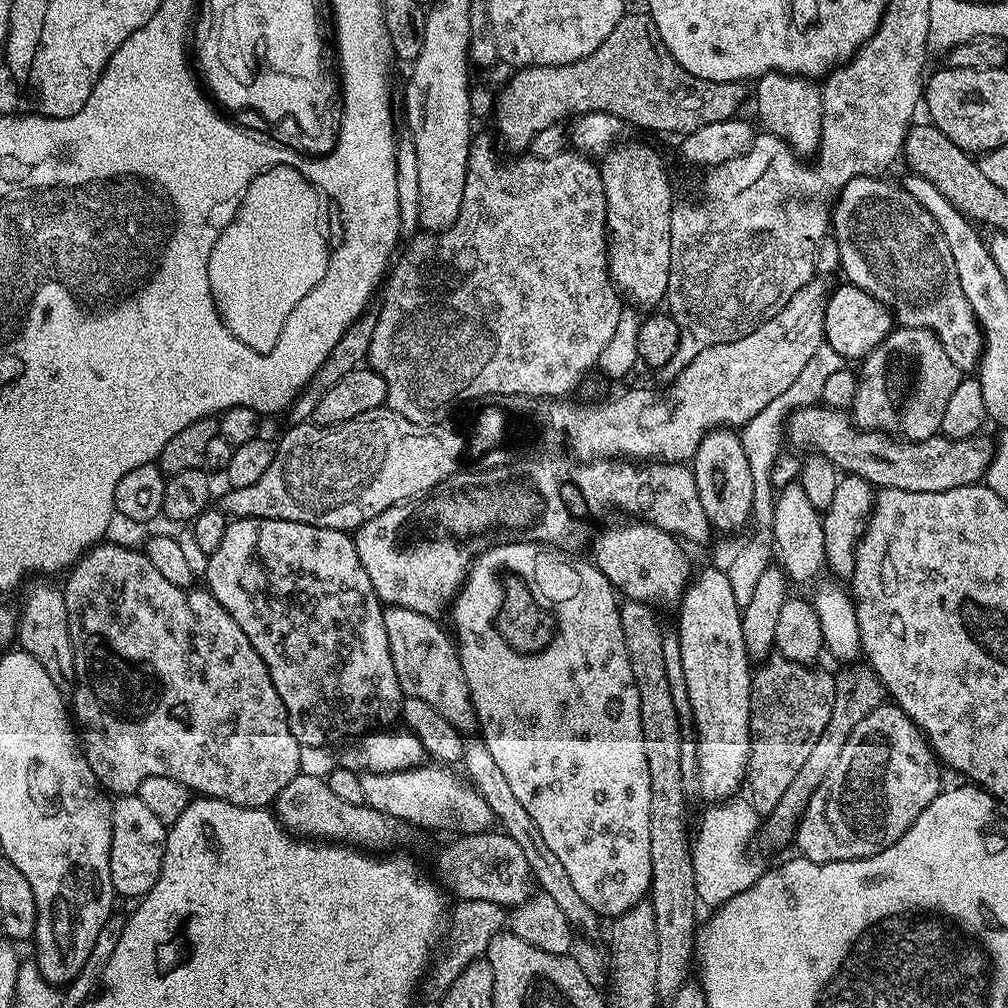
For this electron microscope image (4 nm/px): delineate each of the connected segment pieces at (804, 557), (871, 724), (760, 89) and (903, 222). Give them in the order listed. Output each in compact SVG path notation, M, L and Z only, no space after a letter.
M799 482L790 483L779 489L775 497L773 545L780 567L795 583L796 580L800 584L806 583L807 580L816 580L820 576L820 571L825 571L824 522L821 513L810 502L810 498L806 498L806 490L802 490Z
M896 703L877 704L854 726L850 738L846 738L846 746L842 746L842 754L838 754L838 762L830 766L824 781L814 790L796 828L794 844L800 847L799 855L810 862L825 864L835 860L865 860L894 846L914 826L918 814L942 791L940 771L938 757L919 726Z
M768 72L756 84L756 112L760 115L763 131L782 138L797 154L815 153L822 134L822 94L811 79L791 76L785 72Z
M872 176L851 179L831 205L830 232L837 240L843 279L866 290L868 296L887 306L897 325L933 332L938 342L942 342L942 350L950 354L950 362L957 364L961 373L975 373L984 350L984 334L966 294L962 292L962 282L958 282L958 270L954 270L954 258L950 246L946 246L946 237L942 230L938 230L938 222L926 214L909 192L883 180Z

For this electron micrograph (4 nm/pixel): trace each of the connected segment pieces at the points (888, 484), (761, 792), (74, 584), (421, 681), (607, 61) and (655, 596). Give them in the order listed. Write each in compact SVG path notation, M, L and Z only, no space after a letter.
M823 406L800 407L792 413L786 423L787 443L796 448L808 448L813 453L824 456L844 474L861 476L869 484L881 488L898 488L915 492L937 492L938 490L954 490L958 486L966 486L983 481L988 471L988 462L994 451L993 441L981 438L953 438L943 434L930 436L925 440L905 440L893 438L889 433L875 430L861 430L854 423L847 411L839 408Z
M779 654L767 657L753 671L750 690L750 758L746 777L746 792L748 788L746 799L760 818L769 816L774 806L778 806L782 794L790 787L790 782L794 782L798 770L802 770L810 750L814 750L814 742L822 738L822 730L826 730L826 722L830 722L830 710L834 706L835 693L836 678L831 671L823 672L820 666L799 664Z
M101 542L89 548L67 573L68 581L62 584L70 642L74 646L74 670L76 682L70 692L70 712L78 729L78 740L82 751L90 762L90 770L95 774L100 787L109 794L130 796L139 793L140 784L151 776L174 778L182 782L193 793L213 800L225 800L234 806L247 808L268 808L276 796L300 771L300 743L290 730L290 722L286 714L286 706L282 698L278 698L278 690L274 690L274 682L270 678L270 670L266 662L250 646L250 638L242 634L242 626L226 614L224 607L213 598L212 593L204 586L179 588L174 582L169 582L154 565L146 558L143 551L123 548L120 544Z
M384 608L386 638L390 638L390 658L394 658L394 674L398 674L398 686L405 697L417 696L422 702L434 706L446 722L450 722L462 734L477 727L476 711L470 698L468 683L462 670L460 653L453 637L436 625L437 621L426 614L418 614L405 608Z
M629 11L614 30L610 30L610 38L581 60L558 66L532 66L521 68L511 73L508 85L499 89L495 97L494 119L496 128L501 132L500 140L508 154L520 154L531 145L532 137L539 131L560 122L563 116L573 117L586 112L610 112L619 116L621 121L637 124L640 128L653 128L656 132L680 132L687 134L699 130L702 126L710 126L713 122L731 120L744 104L745 85L741 81L710 82L706 78L698 78L690 74L666 50L662 38L658 34L658 26L654 26L647 11Z
M639 518L628 523L632 524L616 524L597 534L590 553L596 569L629 600L675 605L694 575L694 567L680 549L681 541Z

